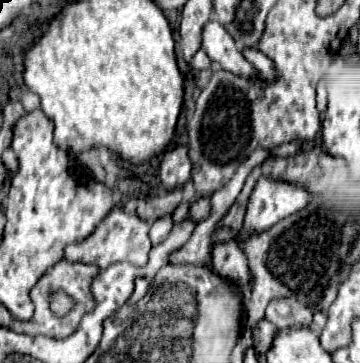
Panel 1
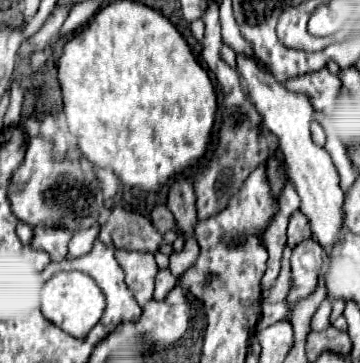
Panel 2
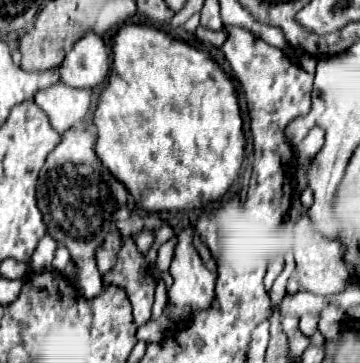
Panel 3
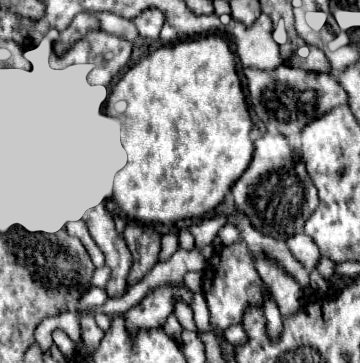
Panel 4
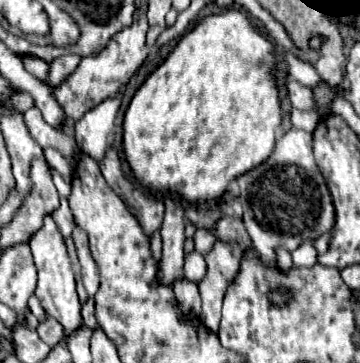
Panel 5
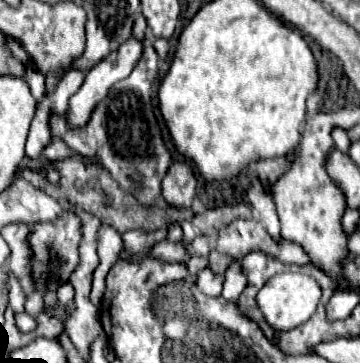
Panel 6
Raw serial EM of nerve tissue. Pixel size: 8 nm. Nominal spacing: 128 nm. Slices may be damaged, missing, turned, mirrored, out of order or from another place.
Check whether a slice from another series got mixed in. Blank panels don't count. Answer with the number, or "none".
none

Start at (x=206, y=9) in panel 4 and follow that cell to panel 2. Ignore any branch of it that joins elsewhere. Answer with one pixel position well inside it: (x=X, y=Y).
(x=193, y=5)

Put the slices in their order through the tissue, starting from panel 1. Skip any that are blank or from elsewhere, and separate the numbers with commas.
1, 6, 2, 5, 3, 4

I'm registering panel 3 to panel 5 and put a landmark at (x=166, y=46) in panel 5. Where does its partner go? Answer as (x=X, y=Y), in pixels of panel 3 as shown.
(x=200, y=43)

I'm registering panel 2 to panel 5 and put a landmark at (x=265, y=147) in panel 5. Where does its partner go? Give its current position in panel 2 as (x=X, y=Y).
(x=94, y=149)

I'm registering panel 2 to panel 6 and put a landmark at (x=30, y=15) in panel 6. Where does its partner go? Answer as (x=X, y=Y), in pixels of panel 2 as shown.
(x=329, y=15)

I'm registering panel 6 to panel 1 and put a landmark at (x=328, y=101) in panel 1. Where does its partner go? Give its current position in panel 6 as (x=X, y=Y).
(x=31, y=101)

